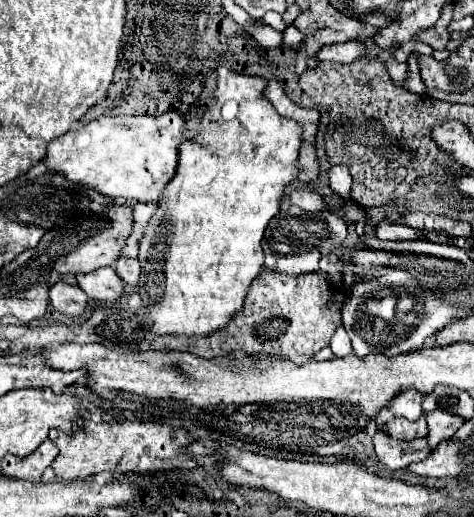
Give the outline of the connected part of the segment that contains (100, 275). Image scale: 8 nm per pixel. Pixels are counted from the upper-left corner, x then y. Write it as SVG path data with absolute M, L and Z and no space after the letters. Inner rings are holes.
M113 267L97 269L93 273L75 275L79 287L95 301L115 301L123 295L123 281Z

